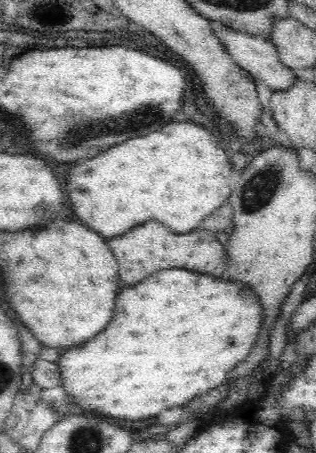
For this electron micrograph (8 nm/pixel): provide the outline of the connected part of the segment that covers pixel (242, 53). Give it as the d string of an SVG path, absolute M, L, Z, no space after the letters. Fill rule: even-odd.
M217 22L212 23L212 27L215 36L219 39L230 58L235 61L237 66L246 70L255 81L265 83L273 91L283 91L295 82L297 70L285 66L280 61L279 53L270 39L239 32Z

